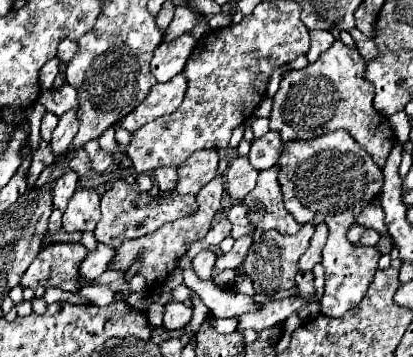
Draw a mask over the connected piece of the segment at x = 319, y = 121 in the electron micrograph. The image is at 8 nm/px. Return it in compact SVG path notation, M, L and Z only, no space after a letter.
M335 41L315 63L309 63L301 71L283 73L281 87L273 97L269 129L279 131L283 141L313 139L329 131L345 129L365 151L373 155L375 163L383 167L391 153L391 143L395 143L395 133L389 119L375 111L371 103L373 87L363 79L363 73L365 61L357 49Z

